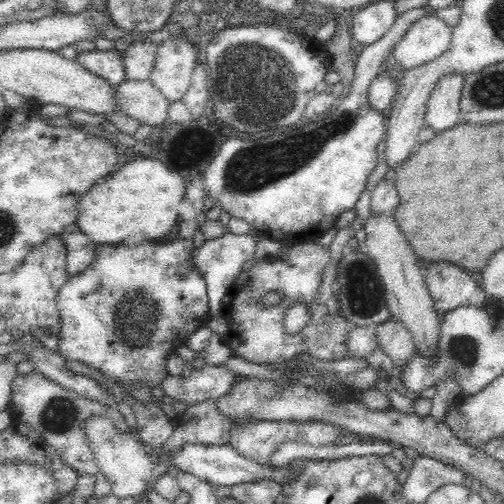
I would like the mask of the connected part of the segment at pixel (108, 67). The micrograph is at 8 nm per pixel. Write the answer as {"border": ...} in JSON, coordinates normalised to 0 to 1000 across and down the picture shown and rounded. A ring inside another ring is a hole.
{"border":[[[190,95],[175,103],[153,103],[147,121],[224,171],[246,161],[246,125],[236,95],[220,101],[200,101]]]}

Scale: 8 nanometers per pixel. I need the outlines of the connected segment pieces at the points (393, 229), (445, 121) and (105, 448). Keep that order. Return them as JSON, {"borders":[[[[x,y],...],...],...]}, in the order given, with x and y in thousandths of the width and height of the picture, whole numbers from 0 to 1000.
{"borders":[[[[736,417],[736,429],[728,431],[722,446],[726,474],[720,494],[746,522],[776,627],[813,657],[827,698],[843,698],[857,706],[865,694],[865,675],[873,667],[869,615],[841,562],[839,536],[827,522],[829,512],[819,492],[810,484],[780,431]]],[[[907,143],[865,159],[843,218],[843,240],[869,264],[909,244],[909,198],[921,153]]],[[[183,827],[165,851],[187,895],[198,937],[220,960],[220,980],[236,988],[288,980],[308,956],[313,923],[306,901],[282,877],[266,871],[264,857],[234,857],[214,827]]]]}

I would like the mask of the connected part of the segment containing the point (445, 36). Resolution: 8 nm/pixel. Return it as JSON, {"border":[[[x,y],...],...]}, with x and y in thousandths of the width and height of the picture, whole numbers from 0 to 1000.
{"border":[[[863,26],[833,32],[780,91],[776,119],[808,137],[833,131],[881,107],[893,95],[895,71],[897,56]]]}

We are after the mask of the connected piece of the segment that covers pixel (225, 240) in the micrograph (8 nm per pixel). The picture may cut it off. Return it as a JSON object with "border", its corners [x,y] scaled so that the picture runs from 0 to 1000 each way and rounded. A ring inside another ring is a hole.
{"border":[[[452,456],[440,468],[423,474],[409,474],[401,488],[389,492],[377,508],[377,518],[385,522],[389,538],[407,556],[411,569],[413,637],[438,629],[438,607],[446,601],[456,573],[478,540],[484,536],[488,520],[504,510],[508,476],[518,468],[512,458],[496,458],[492,464],[462,464]]]}

